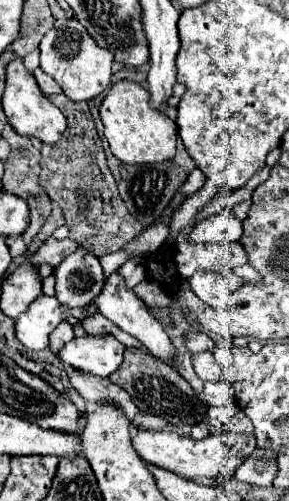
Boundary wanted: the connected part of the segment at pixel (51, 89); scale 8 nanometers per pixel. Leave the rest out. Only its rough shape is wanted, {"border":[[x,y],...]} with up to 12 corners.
{"border":[[41,68],[33,70],[33,76],[45,96],[61,94],[51,76]]}

